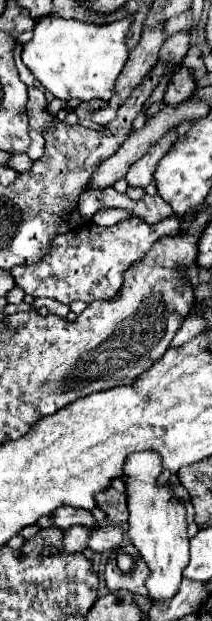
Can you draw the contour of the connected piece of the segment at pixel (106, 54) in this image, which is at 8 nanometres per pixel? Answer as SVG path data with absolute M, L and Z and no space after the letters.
M43 16L37 20L33 38L23 46L21 60L33 72L33 76L59 100L109 100L115 94L115 80L127 60L125 38L131 22L133 18L129 16L97 26L81 20Z

